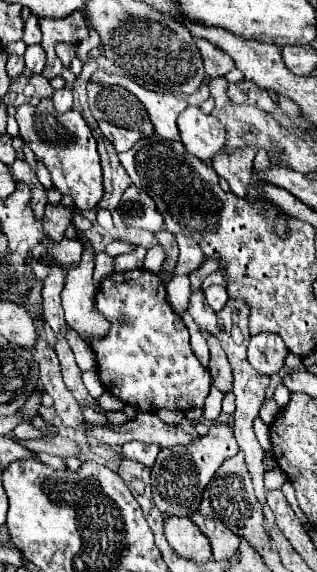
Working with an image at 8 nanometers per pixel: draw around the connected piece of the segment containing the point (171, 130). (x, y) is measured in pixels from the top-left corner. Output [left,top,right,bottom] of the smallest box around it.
[113,75,187,141]

